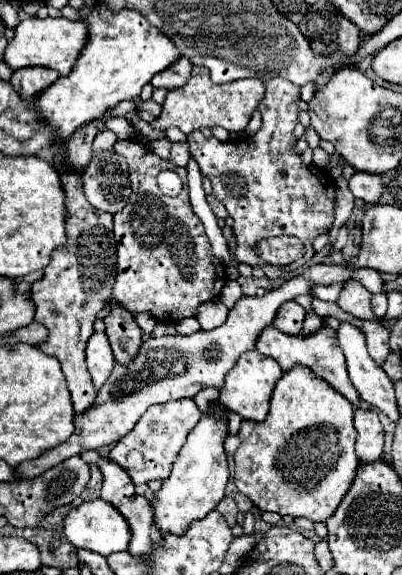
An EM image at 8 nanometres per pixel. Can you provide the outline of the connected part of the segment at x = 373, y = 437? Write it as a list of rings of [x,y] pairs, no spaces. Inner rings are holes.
[[[357,409],[355,411],[355,429],[357,429],[355,453],[357,453],[359,461],[363,461],[363,463],[379,461],[381,453],[383,453],[385,431],[377,417],[377,411]]]

